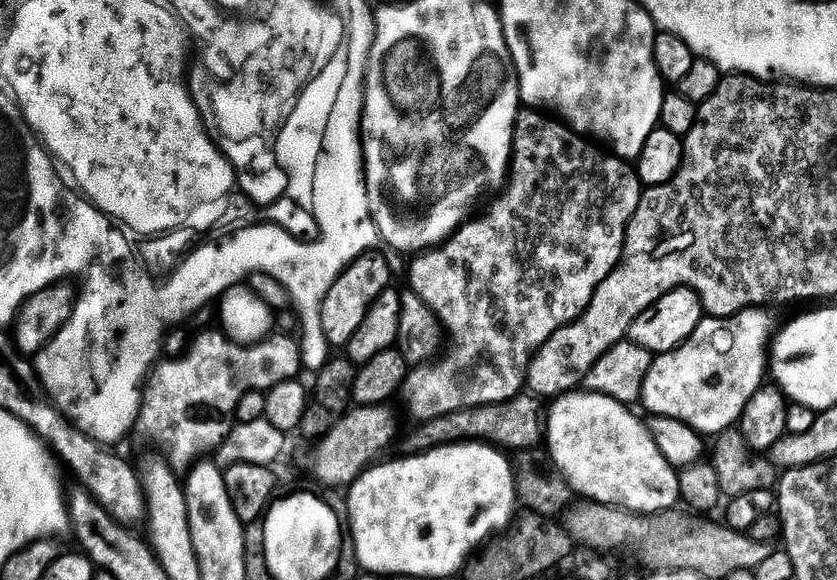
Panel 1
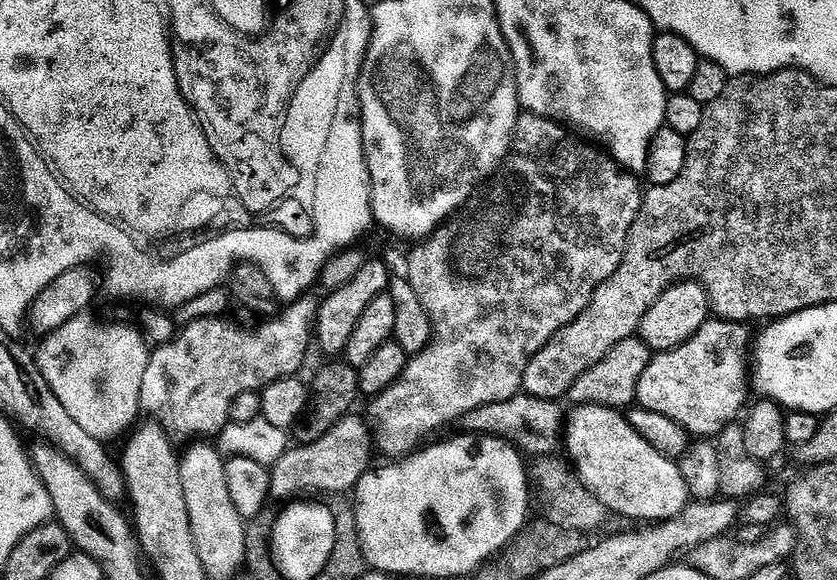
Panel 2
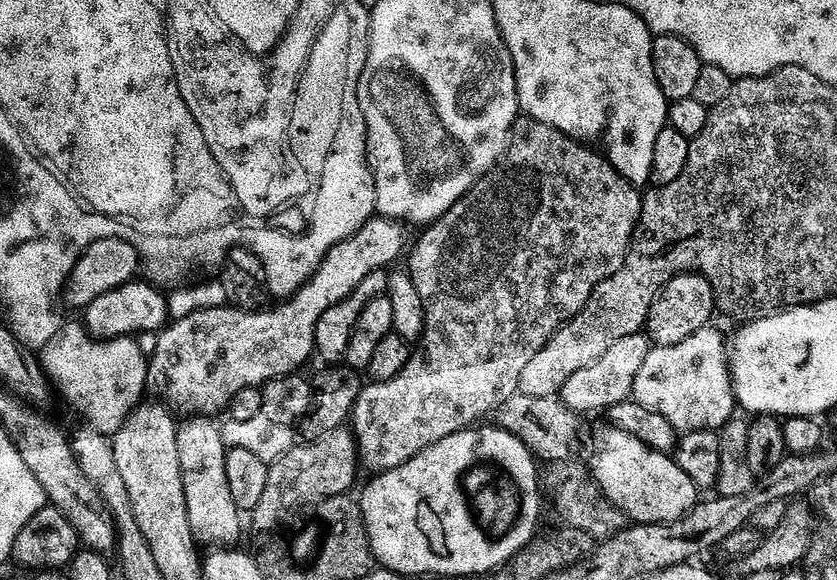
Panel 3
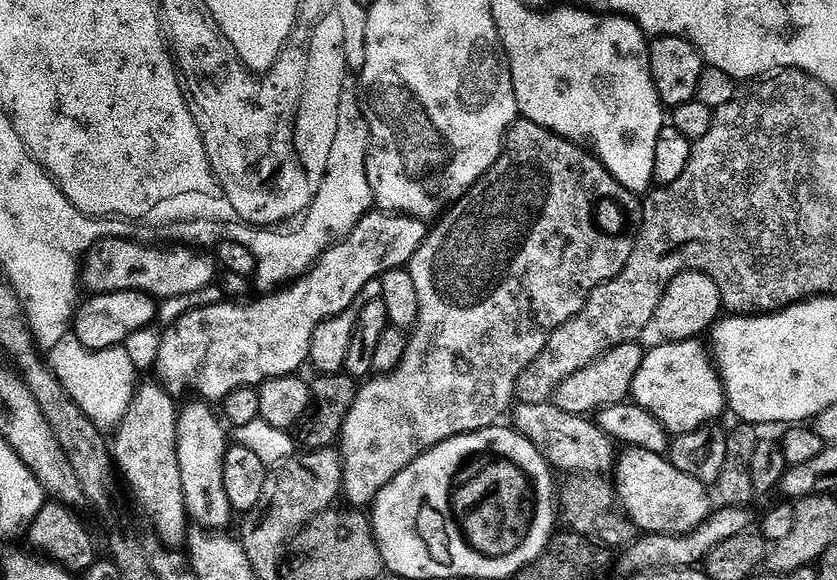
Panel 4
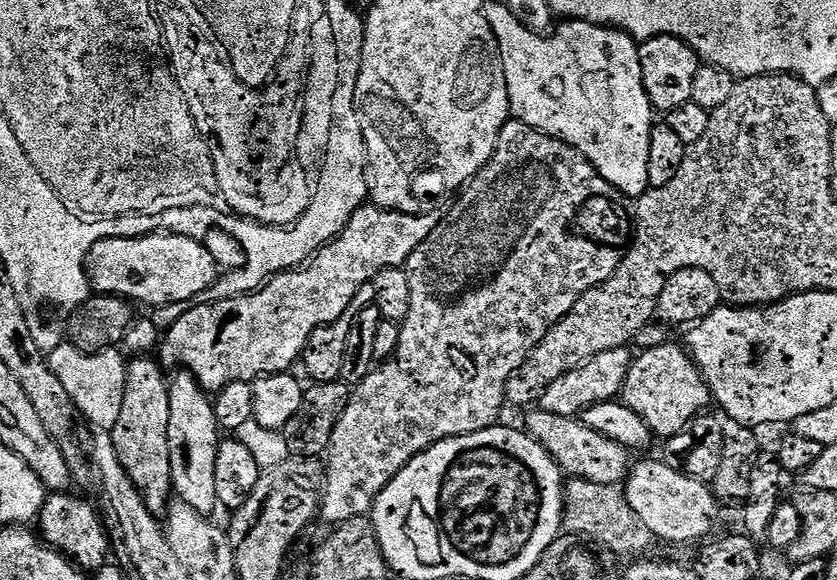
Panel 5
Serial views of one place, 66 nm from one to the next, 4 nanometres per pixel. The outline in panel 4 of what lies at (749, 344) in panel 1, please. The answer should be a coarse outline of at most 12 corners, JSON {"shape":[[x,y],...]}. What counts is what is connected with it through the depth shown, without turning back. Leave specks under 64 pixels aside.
{"shape":[[699,339],[648,348],[632,383],[673,437],[726,412]]}

